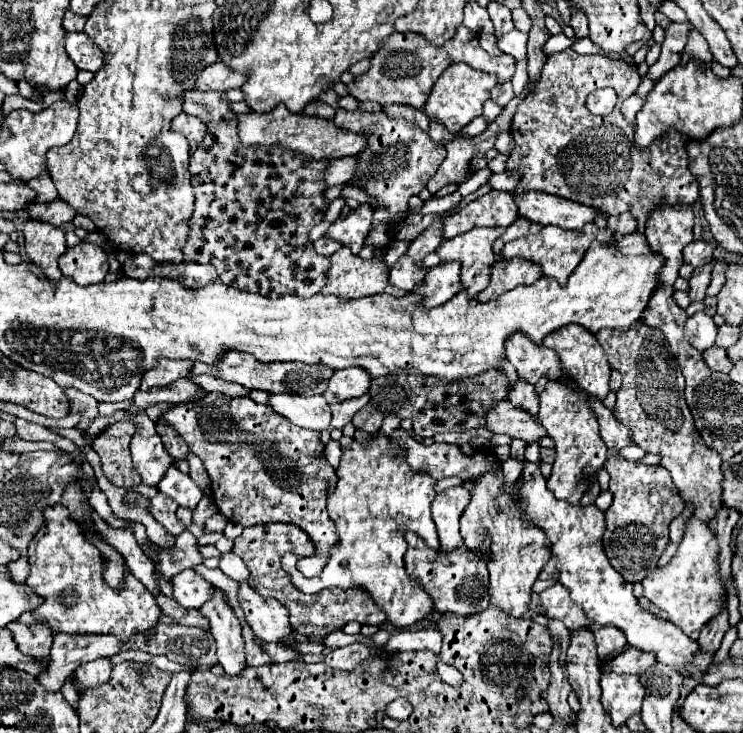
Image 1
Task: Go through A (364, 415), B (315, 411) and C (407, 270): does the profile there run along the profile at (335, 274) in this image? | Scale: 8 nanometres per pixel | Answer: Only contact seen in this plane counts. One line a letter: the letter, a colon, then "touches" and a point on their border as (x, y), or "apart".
A: apart
B: apart
C: touches (393, 284)

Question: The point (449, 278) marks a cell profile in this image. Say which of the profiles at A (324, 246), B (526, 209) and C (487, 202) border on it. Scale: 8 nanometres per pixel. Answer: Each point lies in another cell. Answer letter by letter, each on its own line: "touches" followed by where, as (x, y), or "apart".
A: apart
B: apart
C: apart

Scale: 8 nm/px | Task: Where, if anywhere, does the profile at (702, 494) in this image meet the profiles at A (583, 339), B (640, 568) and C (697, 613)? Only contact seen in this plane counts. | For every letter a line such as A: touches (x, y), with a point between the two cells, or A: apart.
A: touches (604, 351)
B: touches (673, 483)
C: touches (699, 520)

